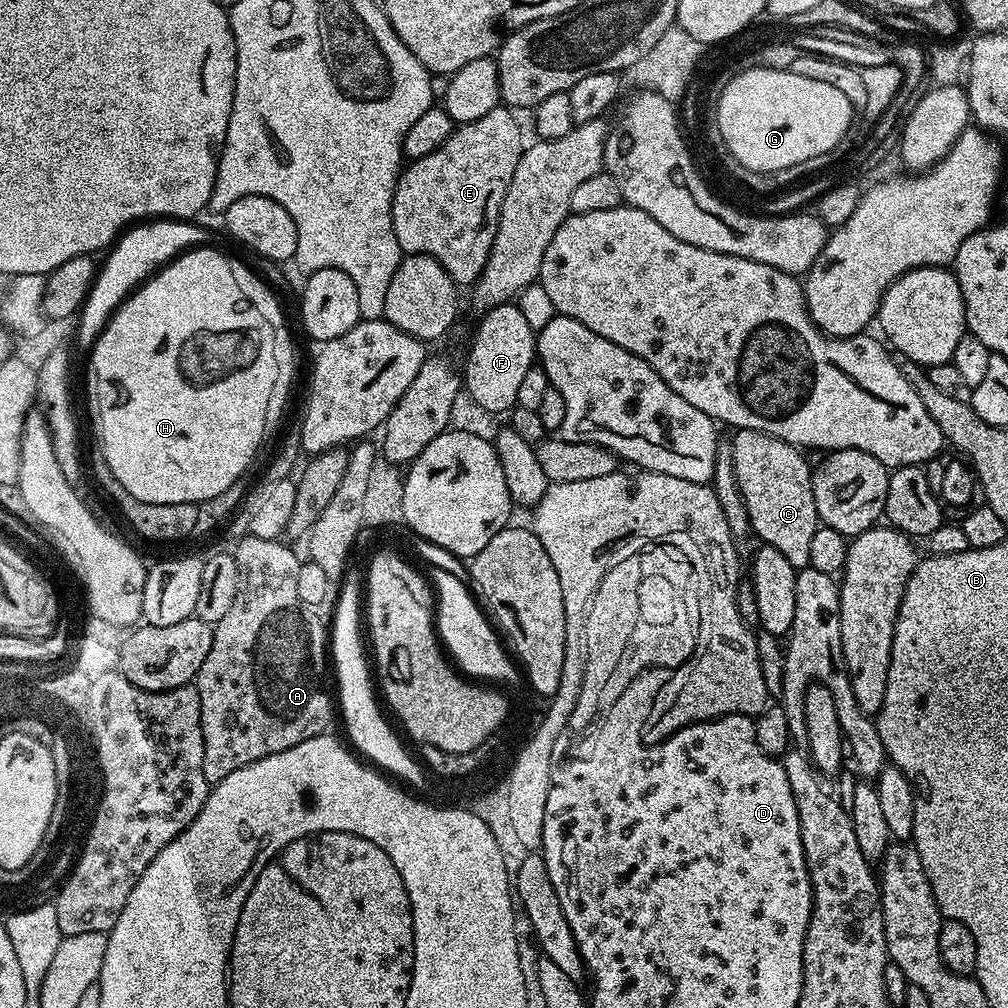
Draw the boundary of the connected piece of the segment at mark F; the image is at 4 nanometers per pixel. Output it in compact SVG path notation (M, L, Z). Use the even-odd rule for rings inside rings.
M516 302L499 304L487 309L481 316L484 317L468 348L468 361L462 367L462 388L482 409L495 414L504 411L507 413L516 407L518 385L526 375L526 370L530 370L537 359L537 333L530 322L526 322L519 303Z

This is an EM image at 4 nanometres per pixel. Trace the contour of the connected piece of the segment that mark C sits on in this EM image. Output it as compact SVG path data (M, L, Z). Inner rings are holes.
M738 428L731 433L732 442L730 442L730 449L732 452L733 460L733 476L737 479L737 488L742 494L742 502L746 502L746 514L750 514L750 524L755 536L755 539L760 539L761 545L769 544L774 546L774 550L779 550L781 554L786 558L786 562L790 562L790 566L794 566L796 569L807 568L810 562L810 541L814 539L818 527L818 517L816 515L816 507L814 506L814 490L812 489L812 469L813 465L808 464L808 460L801 449L796 448L793 444L787 444L782 442L782 438L774 438L770 434L765 432L759 432L758 430L750 430L749 428Z

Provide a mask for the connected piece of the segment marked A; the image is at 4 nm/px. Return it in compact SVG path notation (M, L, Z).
M247 534L235 541L234 555L238 562L238 594L234 594L234 606L230 606L226 618L218 622L212 629L212 641L210 642L210 654L206 654L206 662L196 675L194 686L198 690L200 699L200 713L202 714L202 742L204 743L204 757L202 758L202 770L208 779L209 785L217 784L226 774L234 774L242 766L252 764L256 760L266 758L270 754L278 754L282 750L290 750L290 746L298 746L298 742L306 742L306 738L314 738L325 731L324 728L332 720L334 714L334 696L328 693L328 680L324 677L324 671L329 671L330 652L326 647L326 624L316 617L315 611L309 610L298 598L298 570L302 563L301 557L296 557L289 545L283 539L271 540L270 538L258 538Z

